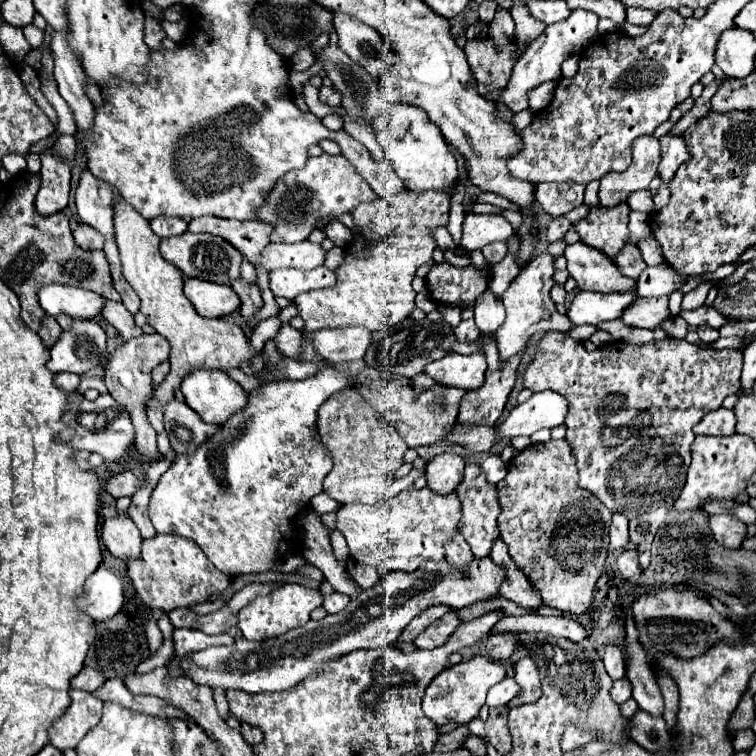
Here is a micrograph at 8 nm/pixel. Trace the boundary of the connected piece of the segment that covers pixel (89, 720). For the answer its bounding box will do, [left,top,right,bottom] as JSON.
[51,690,103,750]

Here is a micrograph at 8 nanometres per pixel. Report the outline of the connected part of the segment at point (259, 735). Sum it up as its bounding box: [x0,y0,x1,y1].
[227,716,263,746]

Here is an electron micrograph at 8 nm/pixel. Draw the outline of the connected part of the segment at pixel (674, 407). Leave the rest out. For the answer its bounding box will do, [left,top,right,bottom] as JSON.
[525,332,743,520]

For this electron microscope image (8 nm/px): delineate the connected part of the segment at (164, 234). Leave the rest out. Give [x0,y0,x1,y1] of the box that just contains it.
[149,218,187,238]

